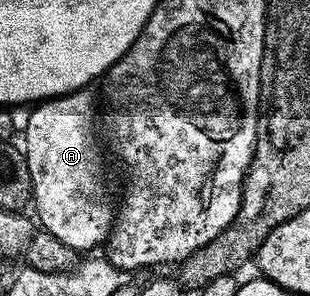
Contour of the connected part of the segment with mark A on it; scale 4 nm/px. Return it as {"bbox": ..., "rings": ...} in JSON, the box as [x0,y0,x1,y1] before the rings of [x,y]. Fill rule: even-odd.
{"bbox":[22,89,114,253],"rings":[[[81,89],[79,91],[70,91],[66,95],[58,95],[54,99],[45,99],[33,106],[30,113],[29,125],[22,132],[22,150],[24,152],[24,159],[28,163],[30,169],[30,181],[32,182],[32,203],[36,207],[35,218],[38,220],[39,226],[43,230],[53,234],[58,240],[64,242],[66,245],[72,247],[76,253],[81,251],[88,251],[91,247],[96,247],[105,242],[108,234],[112,231],[114,222],[114,199],[108,196],[108,187],[104,184],[104,171],[100,168],[100,151],[96,148],[96,119],[98,123],[98,111],[96,115],[96,103],[92,100],[91,90]]]}

